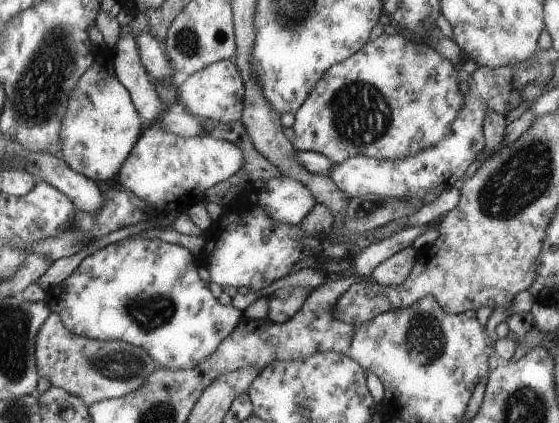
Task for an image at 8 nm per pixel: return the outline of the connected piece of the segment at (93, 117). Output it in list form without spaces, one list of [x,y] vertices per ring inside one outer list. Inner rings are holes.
[[[94,60],[78,80],[77,88],[69,95],[69,105],[61,127],[61,151],[65,162],[75,172],[81,172],[91,180],[112,181],[120,173],[126,158],[133,153],[133,147],[140,141],[145,125],[146,121],[133,103],[128,88],[117,78],[116,69],[112,69],[112,65],[106,61]]]

